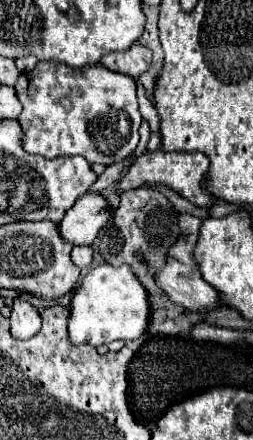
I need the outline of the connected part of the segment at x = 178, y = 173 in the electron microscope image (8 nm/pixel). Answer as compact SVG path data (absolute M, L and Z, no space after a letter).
M162 149L154 151L154 153L144 153L140 157L134 159L134 163L130 165L130 171L120 179L120 183L116 185L118 193L124 193L124 191L130 191L130 189L138 189L138 187L154 187L154 185L166 185L168 189L176 191L178 195L182 195L184 199L188 199L190 203L198 205L198 207L212 207L217 203L223 202L216 199L216 197L210 197L208 193L204 193L200 181L202 177L206 175L208 171L208 157L200 151L194 151L194 153L166 153Z

